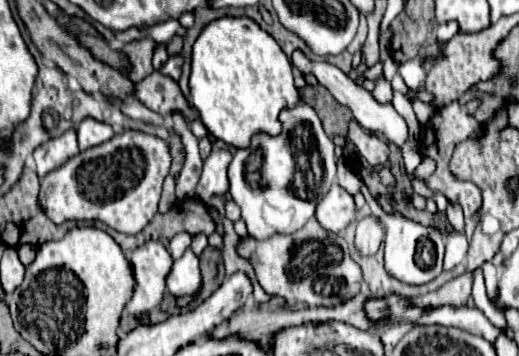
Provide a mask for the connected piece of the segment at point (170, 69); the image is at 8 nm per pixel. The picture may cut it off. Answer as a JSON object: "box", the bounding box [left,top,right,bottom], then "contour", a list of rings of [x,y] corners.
{"box":[159,55,183,81],"contour":[[[173,55],[173,57],[163,65],[163,69],[159,69],[159,73],[161,73],[161,75],[167,75],[167,77],[171,77],[171,79],[175,79],[175,81],[179,81],[179,77],[181,77],[181,67],[183,67],[183,57],[181,57],[181,55]]]}

